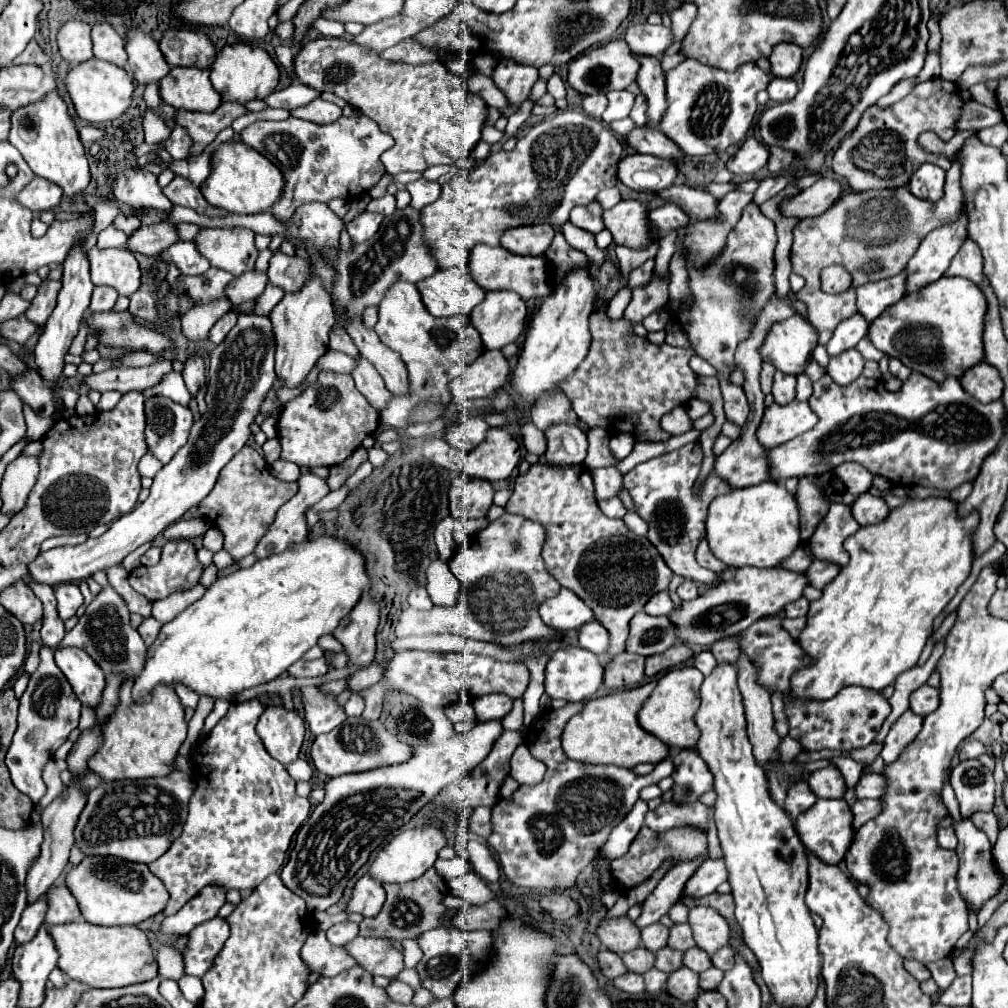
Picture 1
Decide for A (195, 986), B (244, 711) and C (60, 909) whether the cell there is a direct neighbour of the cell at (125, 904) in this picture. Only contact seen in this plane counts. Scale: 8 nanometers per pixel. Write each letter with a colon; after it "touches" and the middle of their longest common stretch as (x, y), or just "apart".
A: apart
B: touches (163, 882)
C: touches (74, 897)

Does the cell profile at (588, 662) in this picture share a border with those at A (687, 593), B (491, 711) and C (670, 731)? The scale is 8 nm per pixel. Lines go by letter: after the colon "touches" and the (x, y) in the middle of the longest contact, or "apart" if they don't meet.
A: apart
B: apart
C: apart

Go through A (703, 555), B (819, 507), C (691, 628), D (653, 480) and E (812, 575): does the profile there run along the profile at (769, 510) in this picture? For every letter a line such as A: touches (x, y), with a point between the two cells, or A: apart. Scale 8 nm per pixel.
A: touches (714, 554)
B: touches (798, 518)
C: touches (757, 568)
D: touches (707, 511)
E: apart

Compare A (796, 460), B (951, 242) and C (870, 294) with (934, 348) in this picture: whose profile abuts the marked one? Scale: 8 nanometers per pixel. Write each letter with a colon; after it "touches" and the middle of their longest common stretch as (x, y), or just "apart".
A: touches (934, 379)
B: touches (925, 287)
C: touches (886, 309)

